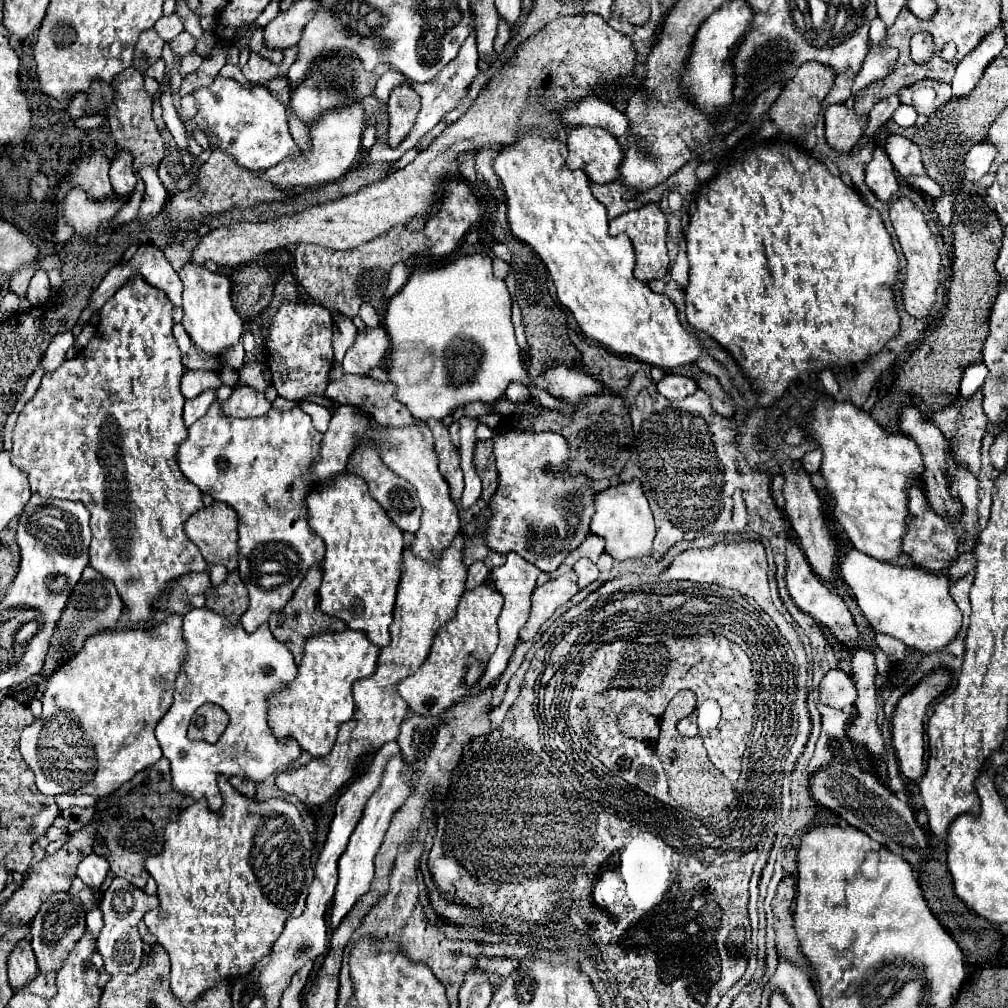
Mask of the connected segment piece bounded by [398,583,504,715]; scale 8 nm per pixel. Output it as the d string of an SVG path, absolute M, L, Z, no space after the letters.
M486 583L474 587L474 591L464 591L456 615L438 629L426 661L398 683L400 697L414 713L440 715L444 709L468 695L468 689L480 679L488 659L496 651L502 603L502 595Z

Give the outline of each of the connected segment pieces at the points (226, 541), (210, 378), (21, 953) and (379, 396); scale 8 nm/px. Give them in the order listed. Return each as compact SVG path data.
M216 501L186 521L186 535L198 545L208 563L222 563L228 571L238 567L238 517L230 505Z
M186 371L182 377L182 395L186 399L196 397L202 391L208 389L218 389L222 385L222 381L218 379L218 375L214 371Z
M28 939L18 941L18 947L8 955L8 979L12 989L24 987L28 981L32 981L38 973L36 959L30 947Z
M344 375L338 381L332 381L326 389L326 395L340 405L356 405L370 413L378 423L384 425L406 425L412 423L408 409L394 399L394 385L382 383L372 377Z

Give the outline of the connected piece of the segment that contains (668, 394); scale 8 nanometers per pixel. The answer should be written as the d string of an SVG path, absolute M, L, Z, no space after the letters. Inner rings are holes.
M668 373L658 383L658 391L660 391L660 395L664 395L670 401L680 401L680 399L686 399L688 395L694 395L698 391L698 385L690 377Z

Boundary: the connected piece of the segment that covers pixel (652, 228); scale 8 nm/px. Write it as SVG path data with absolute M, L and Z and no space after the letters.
M646 203L640 209L628 211L616 219L610 221L610 235L618 235L618 233L626 233L634 245L636 251L636 267L634 267L634 275L640 281L654 281L660 279L668 273L668 253L666 253L666 215L662 213L662 209L656 203Z

